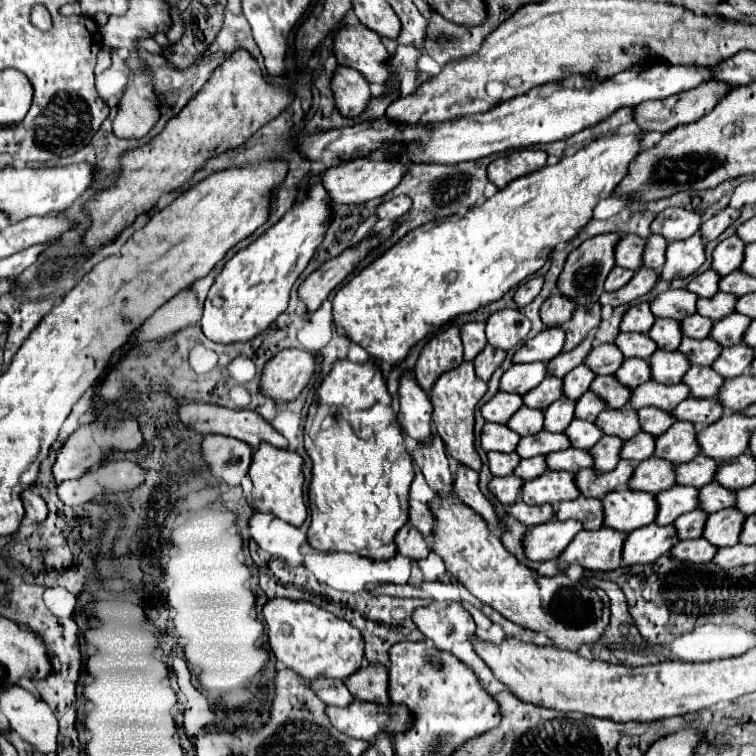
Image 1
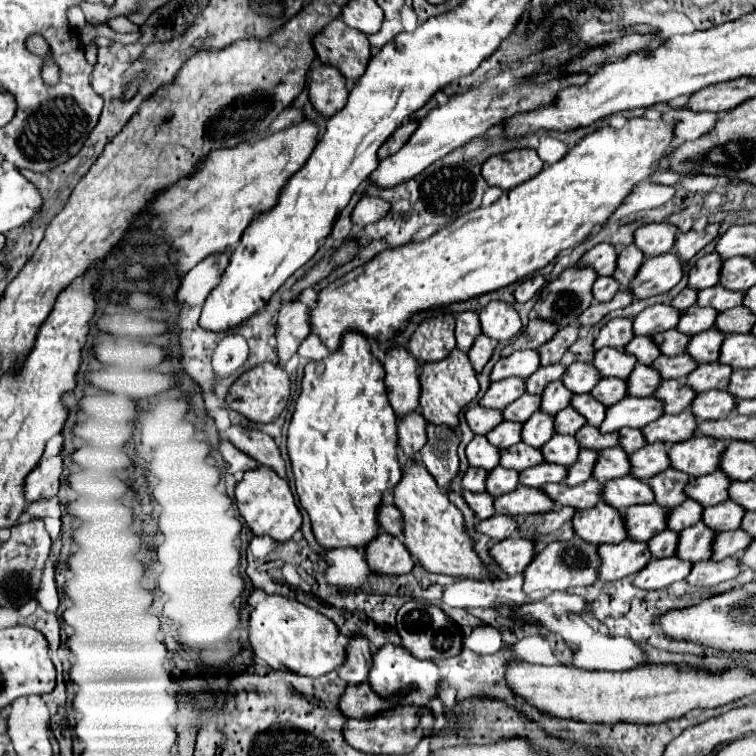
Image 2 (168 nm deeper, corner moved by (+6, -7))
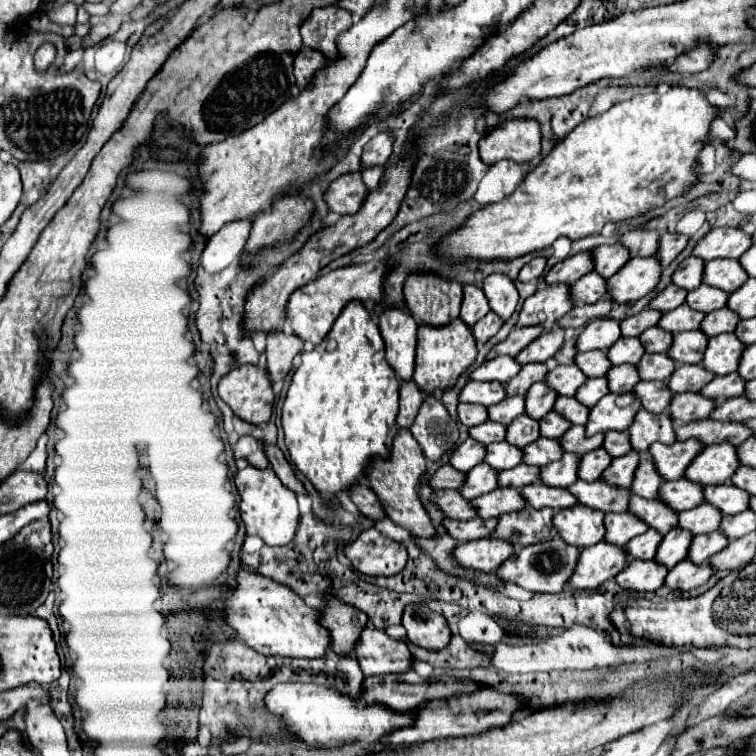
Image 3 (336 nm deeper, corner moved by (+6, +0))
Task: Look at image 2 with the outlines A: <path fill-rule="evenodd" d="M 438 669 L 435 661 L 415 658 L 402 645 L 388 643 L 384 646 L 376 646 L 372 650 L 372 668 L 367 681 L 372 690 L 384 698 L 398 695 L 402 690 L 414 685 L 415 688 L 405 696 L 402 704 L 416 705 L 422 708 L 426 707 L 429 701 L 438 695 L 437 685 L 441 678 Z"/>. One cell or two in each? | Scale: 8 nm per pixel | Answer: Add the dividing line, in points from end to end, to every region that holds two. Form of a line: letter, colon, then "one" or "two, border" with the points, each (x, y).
A: one

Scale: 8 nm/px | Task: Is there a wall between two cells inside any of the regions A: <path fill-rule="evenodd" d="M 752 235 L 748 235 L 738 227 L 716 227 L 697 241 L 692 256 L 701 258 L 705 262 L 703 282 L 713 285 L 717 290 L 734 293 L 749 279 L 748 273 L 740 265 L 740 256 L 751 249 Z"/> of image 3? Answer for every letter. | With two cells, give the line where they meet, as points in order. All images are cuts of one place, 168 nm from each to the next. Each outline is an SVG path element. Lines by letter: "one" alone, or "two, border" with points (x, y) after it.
A: two, border (738, 260), (719, 257), (705, 262)

